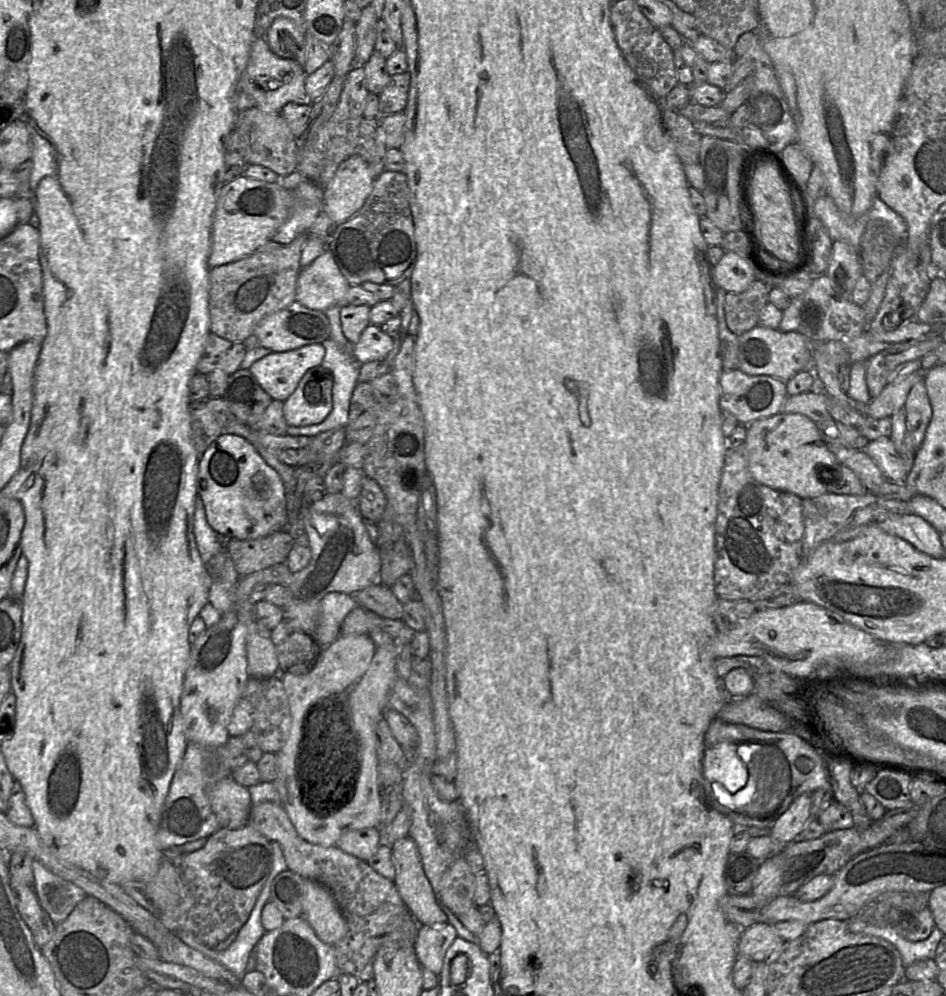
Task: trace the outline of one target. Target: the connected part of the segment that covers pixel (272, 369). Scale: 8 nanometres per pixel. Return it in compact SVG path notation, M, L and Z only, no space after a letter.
M322 343L282 352L271 351L255 361L249 369L273 400L284 402L296 390L307 370L321 365L325 354Z

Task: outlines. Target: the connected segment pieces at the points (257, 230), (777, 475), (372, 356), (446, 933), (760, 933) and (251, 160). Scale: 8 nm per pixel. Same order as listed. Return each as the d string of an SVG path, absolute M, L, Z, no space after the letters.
M245 175L218 186L211 228L209 267L217 267L253 254L272 240L277 229L288 218L294 198L323 203L324 187L305 180L293 190L287 190L279 182L264 182Z
M778 413L750 423L744 443L749 453L750 473L758 483L793 493L801 499L828 493L826 484L834 480L835 475L828 479L827 474L823 481L818 472L822 468L831 468L834 472L841 466L822 438L816 422L799 413Z
M370 323L362 332L359 341L353 345L352 354L360 364L364 364L386 358L393 347L394 339L381 326Z
M448 923L438 927L420 926L414 946L422 968L439 977L446 951L457 937L456 930Z
M757 923L745 929L738 941L738 954L757 963L769 963L785 948L784 941L771 925Z
M257 107L239 110L238 122L251 126L250 141L245 150L248 165L256 164L267 167L279 177L285 177L296 170L299 139L292 134L280 112L266 113Z

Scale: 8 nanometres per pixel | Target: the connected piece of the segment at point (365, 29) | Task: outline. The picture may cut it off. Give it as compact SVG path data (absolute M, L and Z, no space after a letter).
M371 5L362 9L361 16L356 23L355 57L352 68L364 66L375 50L378 21L379 18Z

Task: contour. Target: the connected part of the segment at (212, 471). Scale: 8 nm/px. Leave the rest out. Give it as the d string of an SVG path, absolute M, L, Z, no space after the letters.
M222 433L200 456L197 492L210 527L223 539L251 540L283 531L288 523L285 486L246 438Z

